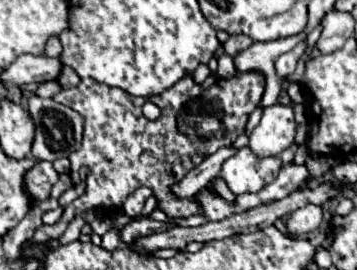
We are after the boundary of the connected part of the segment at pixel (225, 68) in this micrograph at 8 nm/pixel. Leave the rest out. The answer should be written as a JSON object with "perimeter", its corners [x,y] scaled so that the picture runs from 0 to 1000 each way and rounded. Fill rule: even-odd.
{"perimeter":[[[619,200],[608,222],[613,222],[613,252],[608,252],[613,289],[647,289],[647,281],[658,281],[658,274],[664,274],[664,267],[658,267],[658,244],[653,244],[653,215],[647,215],[647,207]]]}

